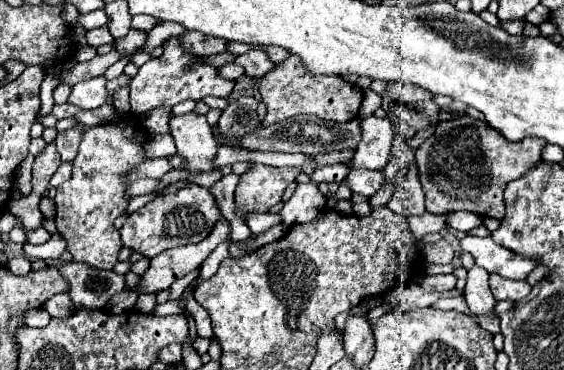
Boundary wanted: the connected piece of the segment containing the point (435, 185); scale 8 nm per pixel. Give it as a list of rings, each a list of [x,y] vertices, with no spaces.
[[[462,119],[440,121],[434,135],[416,149],[418,173],[426,193],[426,211],[444,215],[452,211],[472,211],[480,217],[502,219],[504,187],[542,161],[540,151],[546,143],[544,139],[510,143],[500,133],[492,131],[486,121],[476,121],[474,125],[462,125],[460,121]]]

